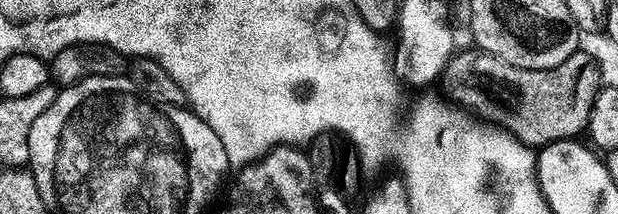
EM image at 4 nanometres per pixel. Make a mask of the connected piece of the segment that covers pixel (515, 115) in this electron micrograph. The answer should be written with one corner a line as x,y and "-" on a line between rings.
470,49
462,53
457,52
446,64
440,77
446,90
450,91
451,100
460,105
463,101
468,101
469,107
472,101
480,105
479,116
483,120
488,120
496,124
500,117
508,117
508,132
529,147
543,147
550,141
573,140
581,136
588,128
590,111
593,109
594,99
597,91
601,89
599,67
588,53
576,50
574,55
570,55
565,63
560,63
558,67
550,69
530,69
514,67
513,64
506,63
485,53
484,50

